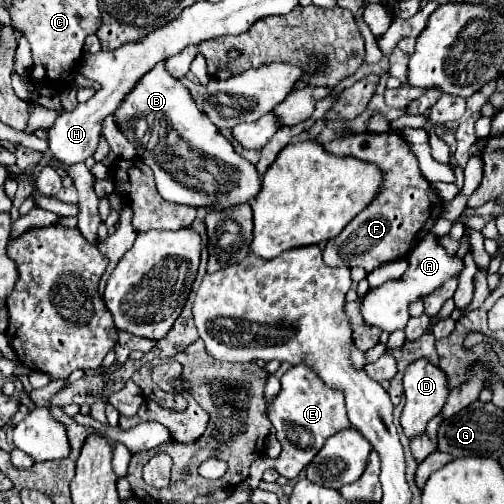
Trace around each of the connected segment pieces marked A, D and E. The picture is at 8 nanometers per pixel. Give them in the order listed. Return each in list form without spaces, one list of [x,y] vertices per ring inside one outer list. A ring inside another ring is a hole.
[[[436,234],[424,236],[424,240],[410,252],[408,256],[408,270],[402,274],[402,278],[388,280],[382,286],[370,288],[366,296],[360,300],[360,314],[366,324],[380,328],[382,332],[396,332],[402,330],[410,318],[410,302],[420,302],[426,300],[436,288],[440,288],[446,280],[458,278],[460,272],[464,270],[464,260],[458,258],[458,254],[448,254],[440,244]]]
[[[418,358],[416,362],[412,362],[406,368],[406,374],[404,374],[404,396],[406,396],[406,400],[404,400],[404,410],[402,410],[400,424],[402,424],[404,432],[406,432],[406,436],[414,438],[420,432],[424,432],[426,422],[442,410],[442,406],[444,406],[444,402],[448,398],[448,376],[446,376],[446,372],[440,366],[432,364],[430,360]]]
[[[308,364],[292,366],[284,372],[280,384],[280,392],[266,404],[266,418],[276,428],[276,436],[282,444],[282,454],[274,460],[274,468],[286,478],[296,478],[300,470],[310,464],[326,438],[352,424],[344,406],[344,392],[328,388]]]

